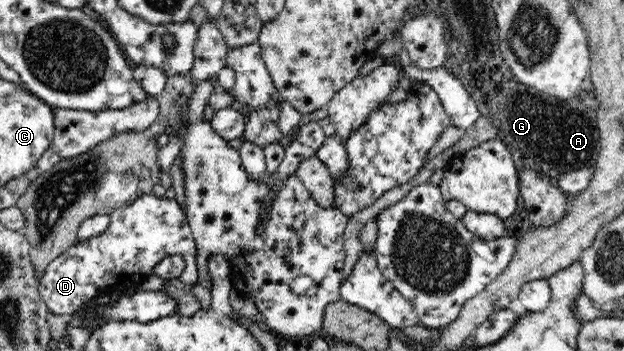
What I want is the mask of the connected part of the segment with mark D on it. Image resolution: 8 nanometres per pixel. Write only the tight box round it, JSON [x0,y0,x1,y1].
[39,194,199,316]

